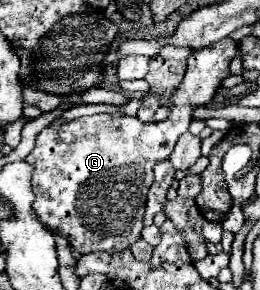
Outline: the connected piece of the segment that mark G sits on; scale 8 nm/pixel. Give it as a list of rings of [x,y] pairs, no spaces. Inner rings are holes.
[[[230,37],[216,41],[204,49],[192,51],[188,57],[188,69],[184,75],[184,81],[172,95],[170,105],[170,117],[160,123],[142,123],[138,117],[114,117],[114,115],[90,115],[80,117],[70,123],[62,123],[56,129],[52,125],[44,127],[38,137],[32,153],[26,157],[26,161],[34,167],[32,171],[32,191],[36,195],[32,209],[40,217],[40,221],[50,227],[56,235],[62,235],[68,239],[70,247],[74,247],[80,255],[92,253],[92,251],[124,251],[132,243],[140,239],[142,231],[142,217],[146,207],[146,195],[154,181],[152,169],[156,163],[170,157],[178,137],[188,131],[190,119],[192,119],[192,107],[206,105],[216,87],[220,87],[222,79],[230,75],[230,61],[236,57],[238,43]]]

